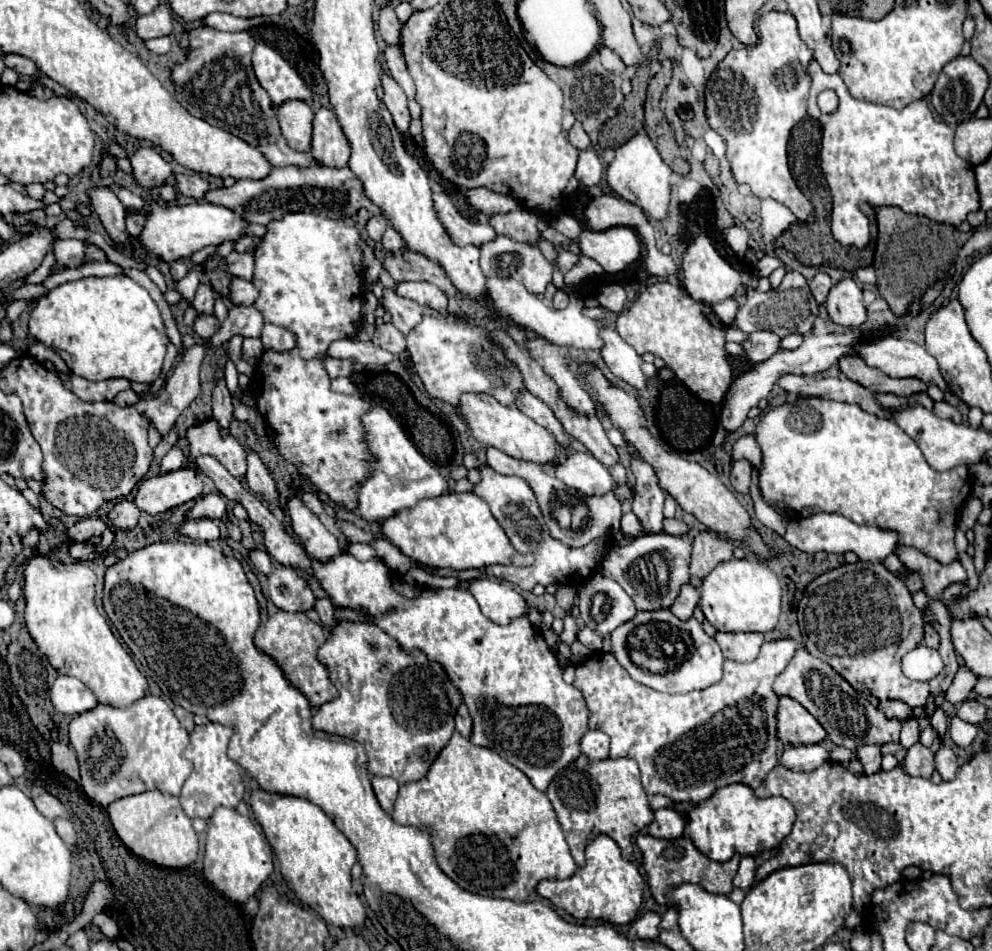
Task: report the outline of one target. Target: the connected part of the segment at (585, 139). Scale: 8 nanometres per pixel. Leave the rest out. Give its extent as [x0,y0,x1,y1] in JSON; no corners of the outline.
[569,122,591,150]

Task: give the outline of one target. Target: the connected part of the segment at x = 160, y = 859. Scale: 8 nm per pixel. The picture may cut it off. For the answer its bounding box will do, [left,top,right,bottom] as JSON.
[107,790,199,868]

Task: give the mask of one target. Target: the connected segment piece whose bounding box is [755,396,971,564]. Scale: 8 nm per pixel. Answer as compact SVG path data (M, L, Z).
M809 396L785 402L763 414L755 426L755 440L763 452L759 490L769 506L781 502L793 510L795 518L805 518L817 512L841 514L855 524L897 530L903 546L913 546L941 564L949 564L957 558L953 542L955 522L959 506L971 492L969 472L965 466L955 466L947 472L933 470L925 462L915 440L891 420L867 414L857 404Z

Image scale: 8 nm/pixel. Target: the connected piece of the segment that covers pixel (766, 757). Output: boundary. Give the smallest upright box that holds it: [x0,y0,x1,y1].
[573,638,797,804]

